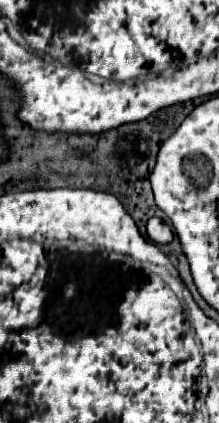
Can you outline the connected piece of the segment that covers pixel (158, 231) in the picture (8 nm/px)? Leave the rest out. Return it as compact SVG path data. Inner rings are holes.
M151 218L147 222L147 236L155 242L155 244L167 244L173 240L173 232L171 228L161 220L161 218Z

